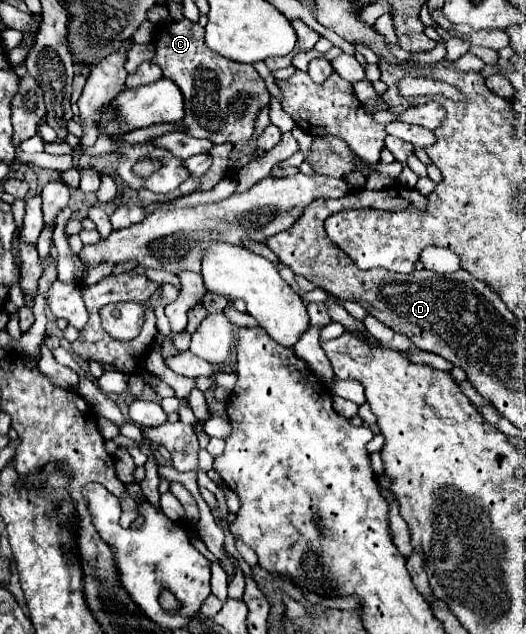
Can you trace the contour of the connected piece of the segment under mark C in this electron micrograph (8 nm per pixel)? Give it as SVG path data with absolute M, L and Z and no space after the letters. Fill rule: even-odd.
M187 18L179 22L155 24L153 28L155 56L153 62L163 70L163 78L173 80L185 98L185 134L207 138L213 144L249 140L255 134L257 114L269 106L271 94L265 80L251 64L231 62L205 46L205 28Z

